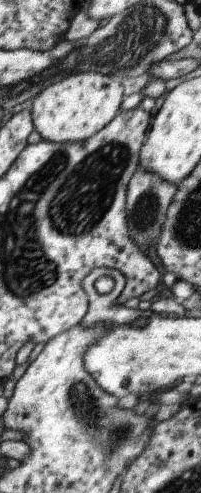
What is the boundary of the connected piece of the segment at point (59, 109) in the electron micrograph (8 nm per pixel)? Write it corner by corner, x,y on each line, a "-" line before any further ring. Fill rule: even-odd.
94,71
75,72
45,87
32,99
34,129
43,140
53,143
79,143
101,131
117,115
123,101
120,75

